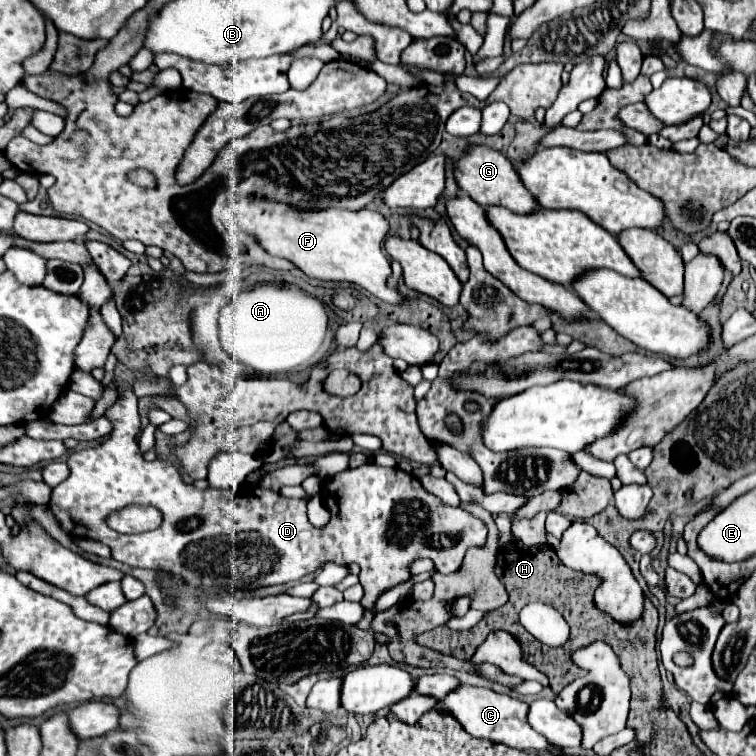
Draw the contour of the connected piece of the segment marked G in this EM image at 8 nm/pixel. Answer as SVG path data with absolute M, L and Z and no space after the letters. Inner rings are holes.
M469 144L465 150L465 156L459 158L457 162L453 162L453 176L457 186L467 192L479 206L505 206L511 212L517 214L529 214L535 212L537 208L541 208L529 194L529 190L523 186L523 182L519 180L511 160L501 154L495 148L489 146L477 146L477 144Z

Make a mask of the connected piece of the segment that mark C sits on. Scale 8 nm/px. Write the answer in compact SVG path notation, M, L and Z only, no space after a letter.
M459 686L459 690L453 690L445 698L437 700L437 706L433 710L445 710L445 714L453 714L453 718L457 718L457 722L461 722L461 726L475 738L487 738L519 750L549 750L549 742L527 722L529 704L513 696L497 694L489 688Z

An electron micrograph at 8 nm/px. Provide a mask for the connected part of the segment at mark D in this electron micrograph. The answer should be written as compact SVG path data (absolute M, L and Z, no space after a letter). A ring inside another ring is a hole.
M127 388L105 410L105 416L113 422L111 436L95 448L85 448L69 456L67 464L71 468L71 476L53 488L49 508L67 534L71 530L75 538L99 540L111 548L115 560L135 566L135 568L165 570L165 572L181 576L193 586L201 586L205 578L205 588L211 588L211 584L233 586L237 582L237 572L241 568L241 590L253 590L261 586L301 580L305 574L315 572L327 560L335 564L343 564L343 566L357 562L360 566L360 584L365 590L365 596L361 600L365 614L361 622L357 622L357 626L361 630L369 630L371 620L375 616L373 608L375 608L377 598L383 592L391 590L393 586L407 582L409 562L417 558L431 558L435 562L435 568L441 574L453 574L455 570L461 568L467 548L483 546L487 538L487 526L483 520L475 518L463 508L441 504L441 500L427 494L419 486L419 480L413 474L407 474L397 466L383 468L373 462L351 470L351 494L347 494L349 508L345 508L345 498L343 494L339 494L339 490L335 492L335 496L327 500L329 502L327 506L331 508L331 522L323 530L311 526L307 517L305 500L285 498L279 492L265 490L261 486L253 486L251 490L239 496L237 494L227 496L225 492L215 490L215 488L195 490L195 510L185 510L185 482L181 474L177 472L177 468L163 460L145 462L143 456L139 454L137 438L141 430L141 420L137 412L137 396L133 394L133 390ZM185 538L191 538L191 544L183 544Z

